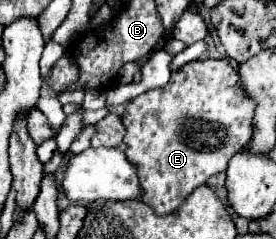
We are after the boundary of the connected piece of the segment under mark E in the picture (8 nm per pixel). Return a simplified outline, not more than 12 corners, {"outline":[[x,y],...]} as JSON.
{"outline":[[199,59],[127,103],[143,203],[175,211],[251,139],[255,101]]}

